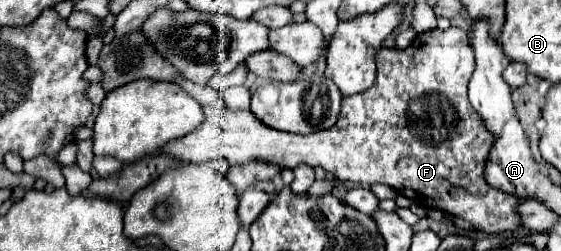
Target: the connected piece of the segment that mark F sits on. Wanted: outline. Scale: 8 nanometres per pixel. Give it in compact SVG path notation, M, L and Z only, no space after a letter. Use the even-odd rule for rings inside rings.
M449 27L449 29L431 29L431 31L425 31L425 33L419 33L415 37L415 41L411 43L411 47L405 49L405 51L395 51L395 49L385 49L385 47L379 49L377 55L375 55L375 63L377 63L377 73L375 73L373 87L369 87L369 89L365 89L357 95L343 97L339 119L331 129L317 131L317 133L311 133L311 135L295 135L295 133L285 133L285 131L277 131L277 129L271 129L267 125L261 125L261 121L257 121L257 117L253 117L251 111L231 111L231 109L225 109L225 107L207 107L205 109L205 121L193 133L187 133L179 139L169 141L161 149L161 153L169 155L173 159L177 157L177 161L183 163L183 165L185 163L205 163L205 161L213 161L213 159L221 159L221 157L227 159L231 165L241 165L241 161L261 159L261 161L273 161L273 163L277 163L281 167L287 167L287 169L293 169L301 163L307 163L311 167L323 167L327 173L333 173L339 181L359 183L361 187L369 187L373 183L385 183L385 185L393 187L397 193L409 197L413 203L419 203L419 205L425 205L425 207L435 207L435 209L441 209L443 213L449 213L453 217L461 217L461 219L469 221L471 225L475 225L479 231L485 231L485 233L513 233L513 231L519 231L521 223L519 223L519 217L515 215L515 207L517 207L517 203L521 203L521 199L513 197L509 193L501 193L499 189L493 189L483 177L483 165L485 165L485 157L489 155L493 135L485 129L485 125L477 117L477 113L473 113L473 107L469 105L469 99L467 99L467 83L469 83L471 73L475 69L475 55L473 55L473 47L471 47L467 31L459 29L459 27Z

